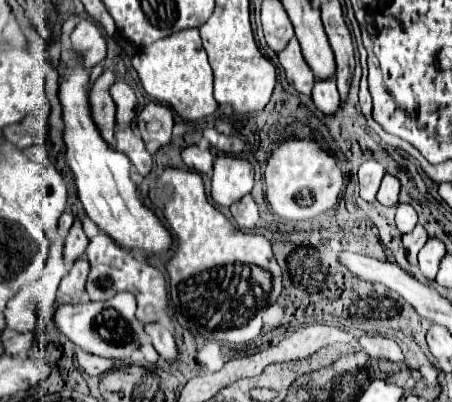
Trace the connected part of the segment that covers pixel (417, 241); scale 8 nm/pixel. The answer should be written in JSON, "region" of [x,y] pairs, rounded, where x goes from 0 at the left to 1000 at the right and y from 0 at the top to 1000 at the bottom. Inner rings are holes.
{"region":[[[925,560],[912,580],[889,585],[889,609],[894,609],[898,639],[903,639],[903,649],[907,649],[912,659],[925,659],[920,634],[925,634],[925,624],[938,614],[942,595],[947,595],[947,585],[942,585],[942,570],[938,570],[934,560]]]}

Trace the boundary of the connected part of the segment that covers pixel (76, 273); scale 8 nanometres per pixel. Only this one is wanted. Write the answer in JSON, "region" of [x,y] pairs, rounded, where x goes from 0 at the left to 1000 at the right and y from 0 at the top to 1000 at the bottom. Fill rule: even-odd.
{"region":[[[177,639],[159,674],[150,679],[150,689],[137,699],[137,709],[146,709],[142,719],[142,734],[164,734],[173,724],[186,724],[186,704],[190,704],[190,684],[195,684],[195,654],[190,654],[190,639]]]}

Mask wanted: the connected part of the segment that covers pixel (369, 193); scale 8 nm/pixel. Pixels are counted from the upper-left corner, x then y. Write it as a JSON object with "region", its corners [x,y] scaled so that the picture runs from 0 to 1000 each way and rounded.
{"region":[[[810,400],[796,410],[792,450],[796,450],[796,490],[810,500],[827,500],[841,450],[850,440],[850,415],[836,400]]]}

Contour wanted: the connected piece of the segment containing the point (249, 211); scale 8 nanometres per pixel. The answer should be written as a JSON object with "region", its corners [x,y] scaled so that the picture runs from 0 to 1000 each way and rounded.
{"region":[[[544,485],[527,505],[518,505],[518,515],[509,515],[509,530],[518,550],[531,560],[531,570],[544,570],[544,575],[562,570],[571,550],[571,510],[562,505],[558,485]]]}

